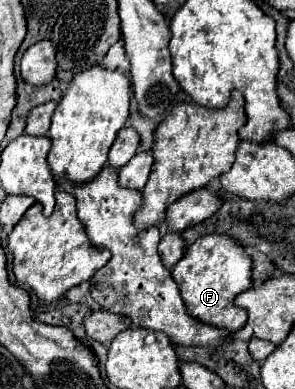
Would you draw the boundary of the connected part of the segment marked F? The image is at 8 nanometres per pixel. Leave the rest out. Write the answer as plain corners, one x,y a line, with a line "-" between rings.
209,234
191,244
185,256
173,268
173,280
179,284
187,312
203,324
237,332
247,322
247,312
233,304
233,298
251,286
251,258
229,236

